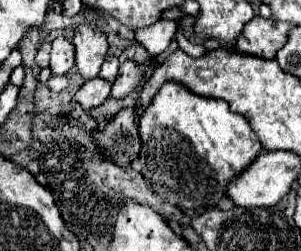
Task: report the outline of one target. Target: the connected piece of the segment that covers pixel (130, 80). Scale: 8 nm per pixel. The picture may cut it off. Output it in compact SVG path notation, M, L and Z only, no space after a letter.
M125 61L121 63L119 67L119 77L115 79L113 83L113 89L111 89L111 95L115 99L123 99L127 97L129 93L133 93L137 89L137 85L141 83L141 79L145 77L145 73L153 67L155 69L157 61L153 63L135 63L135 61Z

